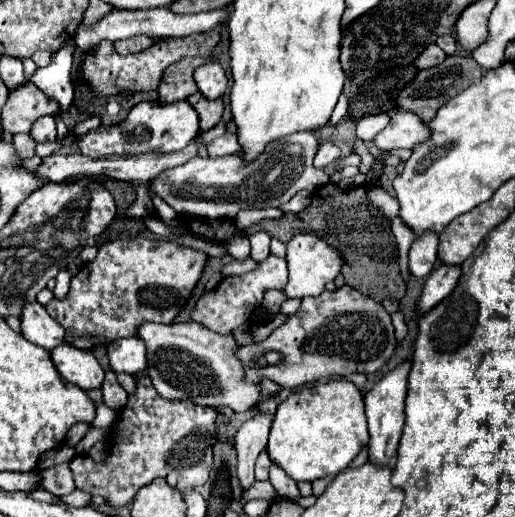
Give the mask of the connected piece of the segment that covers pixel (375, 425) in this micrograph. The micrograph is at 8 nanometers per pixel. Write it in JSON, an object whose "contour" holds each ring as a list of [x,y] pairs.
{"contour":[[[409,362],[397,366],[393,372],[389,372],[383,380],[379,380],[373,390],[365,394],[365,412],[367,412],[367,424],[369,424],[369,462],[375,466],[391,466],[395,460],[395,452],[399,446],[405,414],[405,396],[407,396],[407,376],[409,376]]]}

